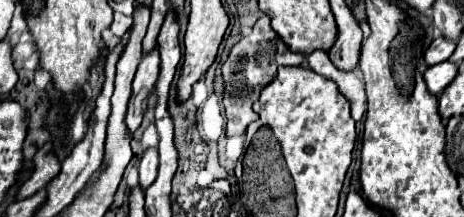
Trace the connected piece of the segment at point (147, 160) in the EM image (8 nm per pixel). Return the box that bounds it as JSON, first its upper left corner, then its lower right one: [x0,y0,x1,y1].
[139,150,159,188]

